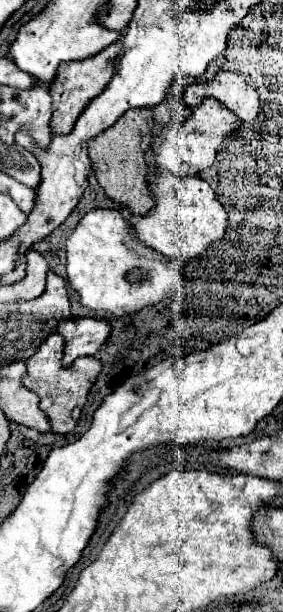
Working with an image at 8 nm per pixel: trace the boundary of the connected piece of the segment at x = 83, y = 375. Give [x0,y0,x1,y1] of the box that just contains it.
[22,334,102,434]

